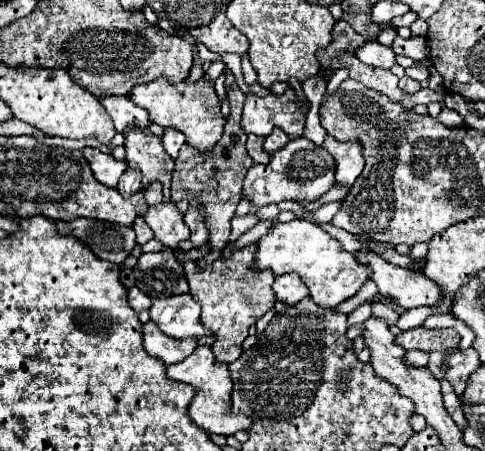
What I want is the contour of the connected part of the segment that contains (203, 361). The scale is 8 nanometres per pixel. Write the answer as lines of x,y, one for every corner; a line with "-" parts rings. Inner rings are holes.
206,345
196,347
194,353
190,357
186,357
184,361
174,363
174,365
166,365
166,375
170,379
176,379
176,381
186,381
198,389
196,397
192,399
192,403
188,407
188,415
204,431
220,433
220,435
232,435
236,431
246,431
250,427
250,419
246,415
234,415
230,411
232,379
228,373
228,365
218,365
210,347
206,347

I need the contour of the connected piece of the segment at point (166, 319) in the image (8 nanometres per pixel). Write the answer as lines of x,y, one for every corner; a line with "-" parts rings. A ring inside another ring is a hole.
190,293
154,299
150,307
150,319
174,339
210,335
210,331
200,323
200,305

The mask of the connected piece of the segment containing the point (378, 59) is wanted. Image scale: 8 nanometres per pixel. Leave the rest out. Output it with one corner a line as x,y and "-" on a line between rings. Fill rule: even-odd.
368,41
362,49
356,51
356,57
362,63
368,63
372,67
380,69
390,69
396,63
396,53
388,45
380,45
378,41

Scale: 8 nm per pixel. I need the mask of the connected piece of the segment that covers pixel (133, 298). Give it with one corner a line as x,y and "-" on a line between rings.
130,287
128,289
128,303
136,309
136,311
142,311
142,309
148,309
152,299
148,295
144,295
138,287

